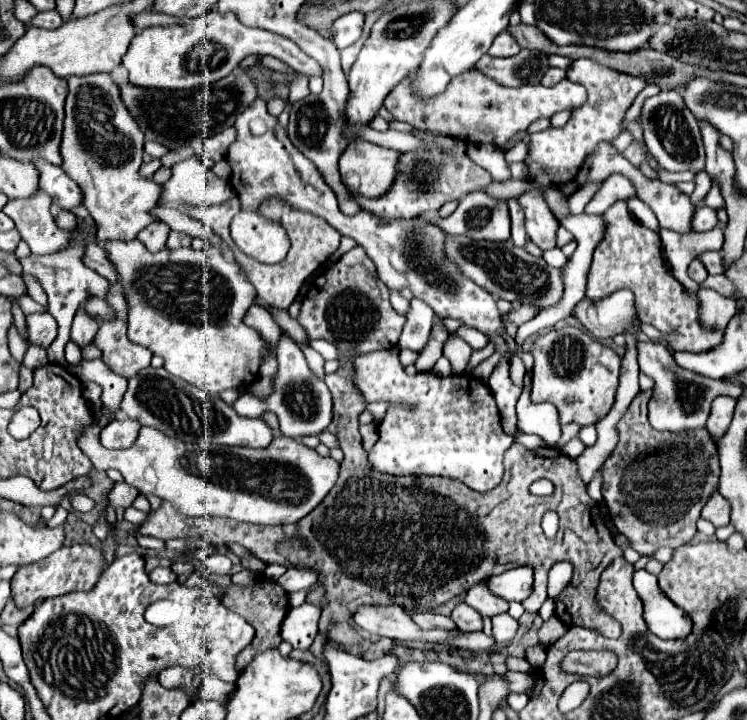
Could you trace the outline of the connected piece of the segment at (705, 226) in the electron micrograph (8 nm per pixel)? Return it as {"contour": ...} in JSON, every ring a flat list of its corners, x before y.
{"contour":[[700,206,696,208,696,216,694,216,694,230,696,232,708,232,718,224,716,212,708,206]]}

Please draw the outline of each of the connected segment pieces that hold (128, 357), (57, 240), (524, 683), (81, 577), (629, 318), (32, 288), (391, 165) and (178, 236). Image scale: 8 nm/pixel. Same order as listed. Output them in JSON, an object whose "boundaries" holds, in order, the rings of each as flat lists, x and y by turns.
{"boundaries":[[[110,292,107,302,115,312,111,321,103,322,94,338,94,345,104,350,102,360,120,376,132,378,138,370,150,366,152,352,128,340,127,302,120,292]],[[36,190,30,198,8,200,8,204,2,208,2,212,14,220,32,254,52,254,64,248,64,244,68,244,68,236,72,236,70,230,56,228,50,206,52,202,42,200,42,192]],[[506,672,504,678,510,684,510,690,526,690,528,686,532,686,532,676,530,674,520,674,520,672]],[[74,544,74,546,62,546,60,550,56,550,54,554,50,554,48,558,30,564,30,566,22,566,16,576,12,578,12,596,18,604,18,608,30,606,30,604,38,604,46,598,54,598,72,590,82,590,88,592,96,586,100,574,104,568,104,554,100,548,92,546,92,544]],[[628,288,616,290,600,300,584,298,574,306,572,316,598,340,626,334,638,320,634,294]],[[24,276,24,282,28,286,29,296,42,306,47,306,47,295,44,288,40,286,40,282,34,276]],[[352,142,338,162,344,186,368,198,382,196,396,176,398,156,400,152,370,142]],[[170,232,168,234,168,242,166,242,166,248,168,250,176,250,176,248,182,248,182,246,190,246,192,238,188,234,182,234,182,232]]]}

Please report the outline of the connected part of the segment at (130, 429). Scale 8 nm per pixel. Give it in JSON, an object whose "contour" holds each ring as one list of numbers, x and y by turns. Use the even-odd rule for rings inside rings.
{"contour":[[116,418,112,420,100,434,100,442,106,448,128,448,134,444,140,430,140,422,130,418]]}

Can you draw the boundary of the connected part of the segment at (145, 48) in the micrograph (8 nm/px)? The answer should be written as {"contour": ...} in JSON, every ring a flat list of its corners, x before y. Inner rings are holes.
{"contour":[[208,10,202,16,184,20,184,24,144,28,130,42,122,64,128,70,128,80,132,80,132,84,142,84,142,88,186,90,228,76,238,62,250,54,270,54,284,60,298,74,322,76,322,66,304,54,292,40,268,30,248,28,240,24,234,14,220,14,216,10]]}

